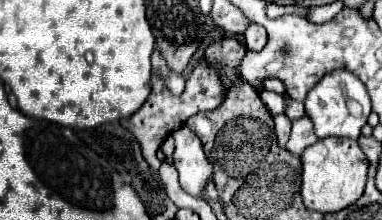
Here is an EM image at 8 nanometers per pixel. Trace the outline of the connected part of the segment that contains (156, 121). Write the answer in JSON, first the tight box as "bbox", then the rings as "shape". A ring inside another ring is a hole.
{"bbox":[120,61,224,173],"shape":[[[200,61],[196,65],[196,69],[190,73],[190,77],[186,79],[186,89],[184,89],[184,93],[180,97],[172,97],[166,91],[164,81],[158,75],[154,75],[152,77],[152,93],[146,99],[146,103],[134,115],[130,115],[128,119],[122,119],[120,123],[126,125],[126,129],[142,145],[142,155],[144,155],[146,163],[150,165],[150,169],[156,173],[160,169],[160,165],[162,165],[162,161],[158,161],[156,153],[158,153],[164,137],[168,137],[174,129],[182,127],[188,117],[192,117],[192,115],[196,115],[200,111],[210,111],[210,109],[218,107],[222,99],[224,99],[224,91],[222,91],[222,81],[220,81],[218,73],[214,69],[208,69],[206,61]]]}

